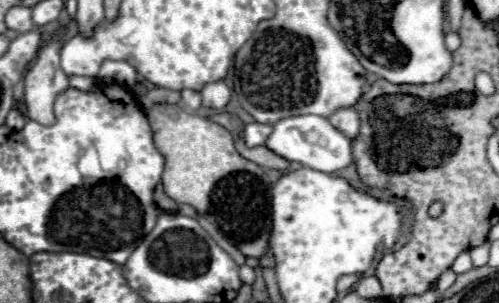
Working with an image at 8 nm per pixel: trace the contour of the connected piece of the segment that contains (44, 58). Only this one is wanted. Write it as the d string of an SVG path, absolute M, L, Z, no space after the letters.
M62 33L48 41L34 63L34 67L24 77L24 103L28 117L40 125L54 125L54 101L64 93L70 83L64 71L60 69L60 41Z

